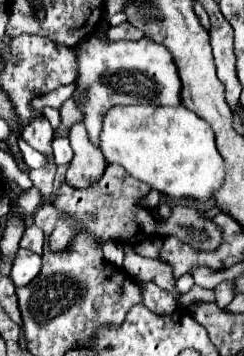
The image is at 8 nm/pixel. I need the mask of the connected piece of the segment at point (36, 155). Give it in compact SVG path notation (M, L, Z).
M19 138L19 148L23 152L23 158L25 158L25 164L31 169L39 169L43 166L43 154L35 148L31 148L29 144L23 142L23 138Z

